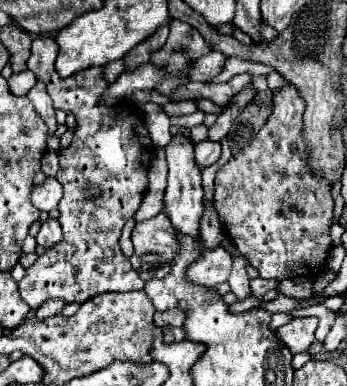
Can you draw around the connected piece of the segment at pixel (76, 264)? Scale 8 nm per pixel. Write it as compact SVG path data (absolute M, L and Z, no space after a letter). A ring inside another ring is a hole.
M35 38L27 68L47 84L47 94L55 108L77 116L77 130L71 144L59 154L61 170L57 172L57 180L63 184L59 224L63 228L63 240L45 250L33 266L25 268L25 276L19 282L19 294L31 310L37 310L51 298L61 298L65 304L83 304L95 294L145 288L145 282L121 252L119 236L123 224L137 212L147 188L147 168L151 158L147 128L141 122L141 116L137 118L135 108L129 108L127 112L127 108L103 110L99 106L99 96L107 88L101 68L89 68L75 76L61 78L55 70L55 60L55 38ZM135 128L139 128L139 136L135 136ZM67 150L75 156L63 156L69 154ZM99 172L111 172L111 180L95 180Z

